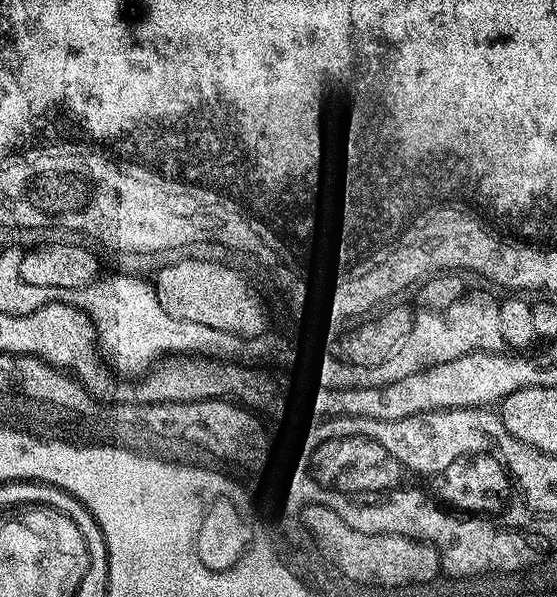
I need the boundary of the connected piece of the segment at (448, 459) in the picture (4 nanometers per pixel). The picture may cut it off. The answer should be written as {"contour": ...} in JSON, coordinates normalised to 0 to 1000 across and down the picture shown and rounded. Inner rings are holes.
{"contour":[[[799,683],[795,690],[759,690],[749,697],[736,700],[722,700],[711,704],[711,744],[707,745],[709,757],[729,760],[729,771],[758,787],[783,787],[783,784],[797,784],[815,777],[819,771],[826,771],[840,754],[880,754],[883,747],[894,747],[901,754],[901,760],[908,764],[908,771],[916,774],[919,787],[930,794],[930,804],[939,791],[964,791],[969,784],[971,755],[943,744],[923,727],[916,727],[903,712],[901,704],[889,688],[867,683]]]}

